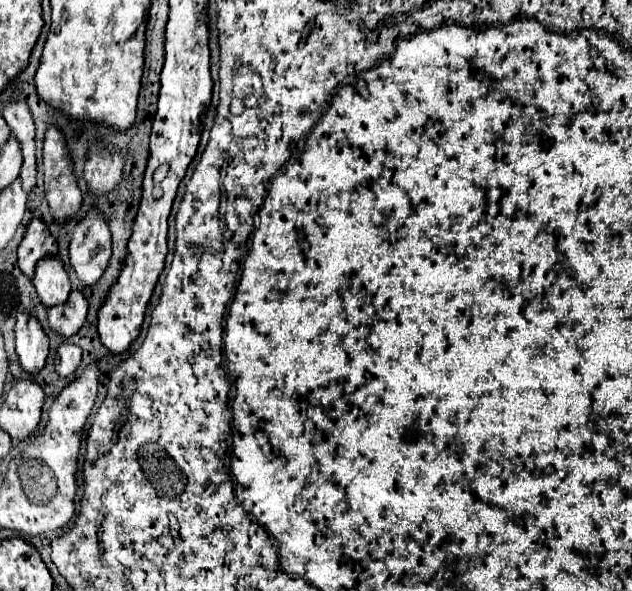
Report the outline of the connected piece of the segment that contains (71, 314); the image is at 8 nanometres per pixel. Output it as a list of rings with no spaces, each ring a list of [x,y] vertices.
[[[71,291],[69,301],[65,301],[65,305],[57,305],[53,309],[49,309],[49,325],[57,335],[63,337],[71,337],[75,335],[87,317],[87,301],[83,297],[81,291]]]

